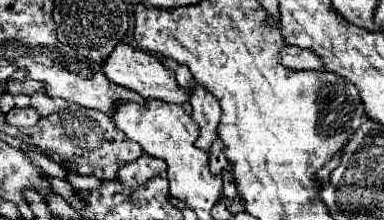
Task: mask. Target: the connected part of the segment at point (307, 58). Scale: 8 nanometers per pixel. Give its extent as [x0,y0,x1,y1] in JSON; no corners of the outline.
[282,47,322,71]

